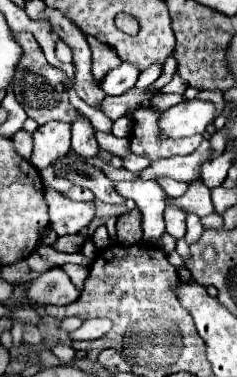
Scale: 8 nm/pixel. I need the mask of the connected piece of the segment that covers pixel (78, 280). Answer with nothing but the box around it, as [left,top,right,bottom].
[60,264,89,290]

